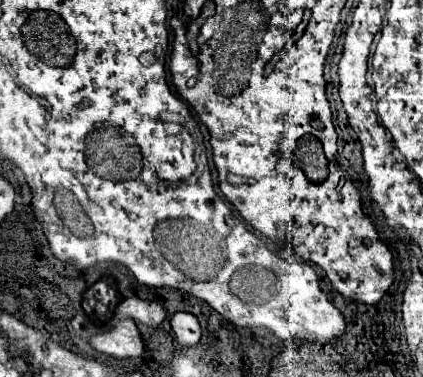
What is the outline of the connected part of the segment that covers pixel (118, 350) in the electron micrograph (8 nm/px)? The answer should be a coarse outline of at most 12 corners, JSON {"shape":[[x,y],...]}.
{"shape":[[132,319],[90,337],[100,353],[118,359],[144,351],[140,331]]}

